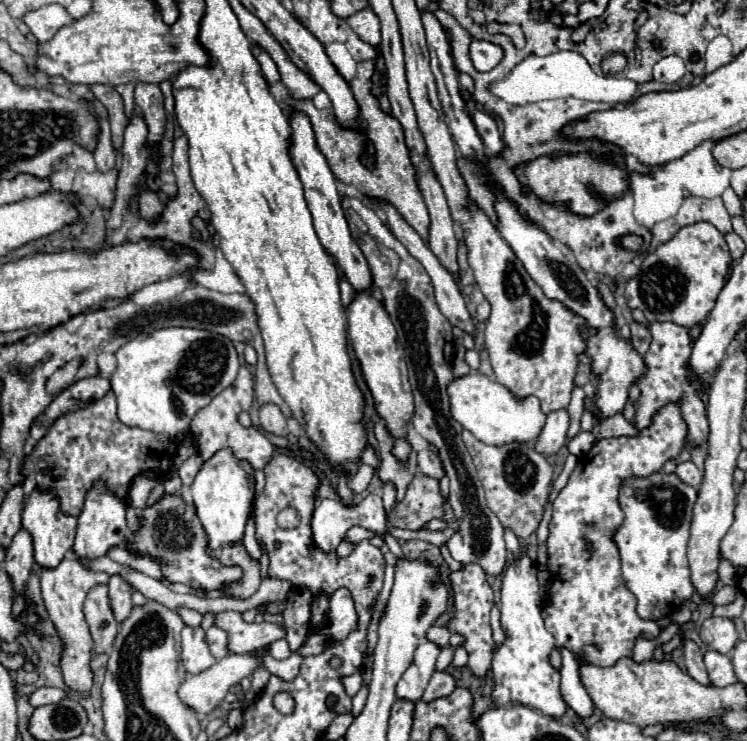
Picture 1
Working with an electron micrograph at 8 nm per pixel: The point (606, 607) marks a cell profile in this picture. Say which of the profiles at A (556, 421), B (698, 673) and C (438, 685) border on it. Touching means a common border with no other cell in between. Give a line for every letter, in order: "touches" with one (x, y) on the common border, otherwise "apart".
A: apart
B: apart
C: apart

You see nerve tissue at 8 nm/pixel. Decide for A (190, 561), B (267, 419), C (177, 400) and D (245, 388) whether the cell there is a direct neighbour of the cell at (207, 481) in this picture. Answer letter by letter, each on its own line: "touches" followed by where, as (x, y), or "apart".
A: touches (203, 531)
B: apart
C: apart
D: touches (233, 455)

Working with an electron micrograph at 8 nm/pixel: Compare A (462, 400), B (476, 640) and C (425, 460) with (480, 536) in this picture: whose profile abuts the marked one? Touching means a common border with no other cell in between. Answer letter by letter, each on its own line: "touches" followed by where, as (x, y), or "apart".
A: touches (449, 406)
B: touches (478, 564)
C: touches (442, 464)

